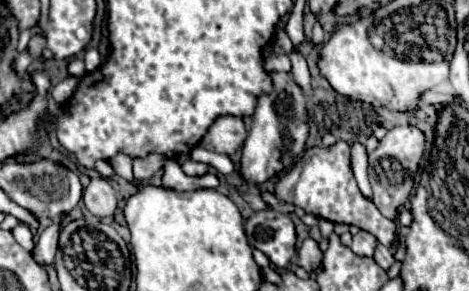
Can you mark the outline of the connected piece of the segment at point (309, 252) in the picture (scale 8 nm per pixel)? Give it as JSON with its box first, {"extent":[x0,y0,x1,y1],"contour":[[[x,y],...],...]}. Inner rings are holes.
{"extent":[295,238,323,274],"contour":[[[313,238],[303,240],[303,246],[297,252],[295,266],[303,266],[309,274],[313,274],[313,270],[321,264],[321,260],[323,260],[323,254],[319,250],[319,244]]]}

